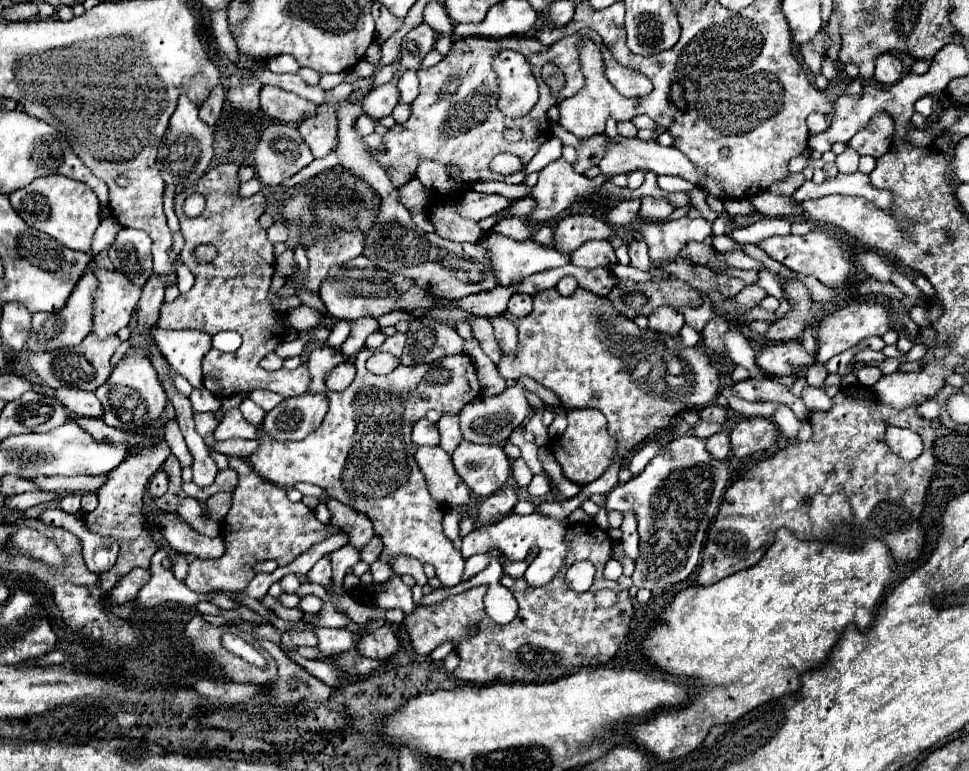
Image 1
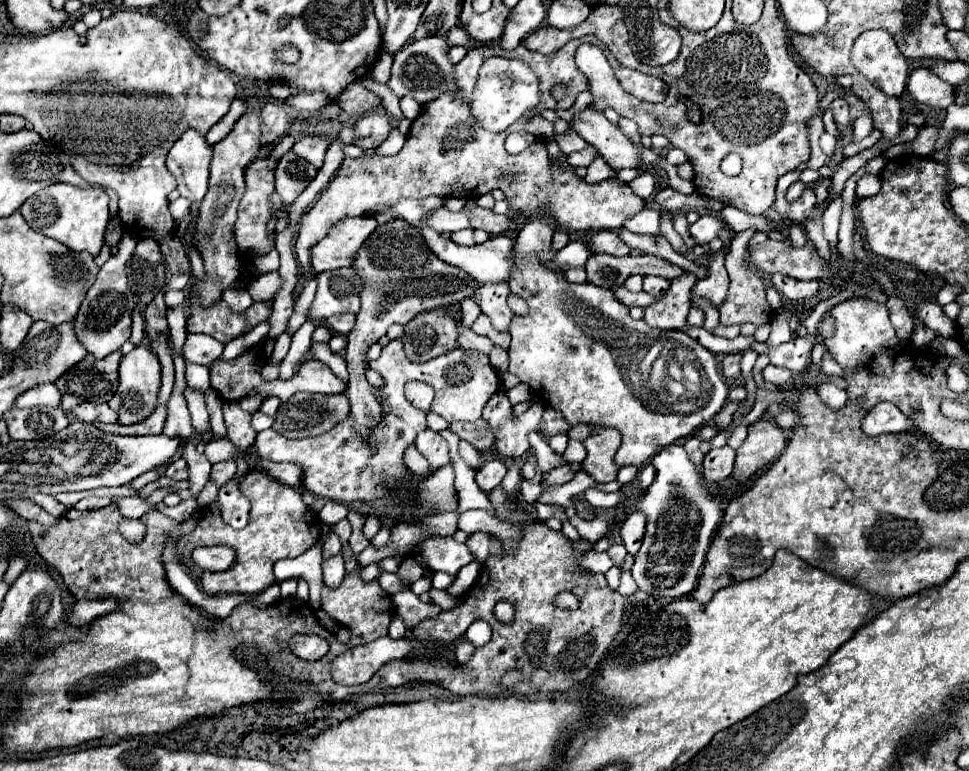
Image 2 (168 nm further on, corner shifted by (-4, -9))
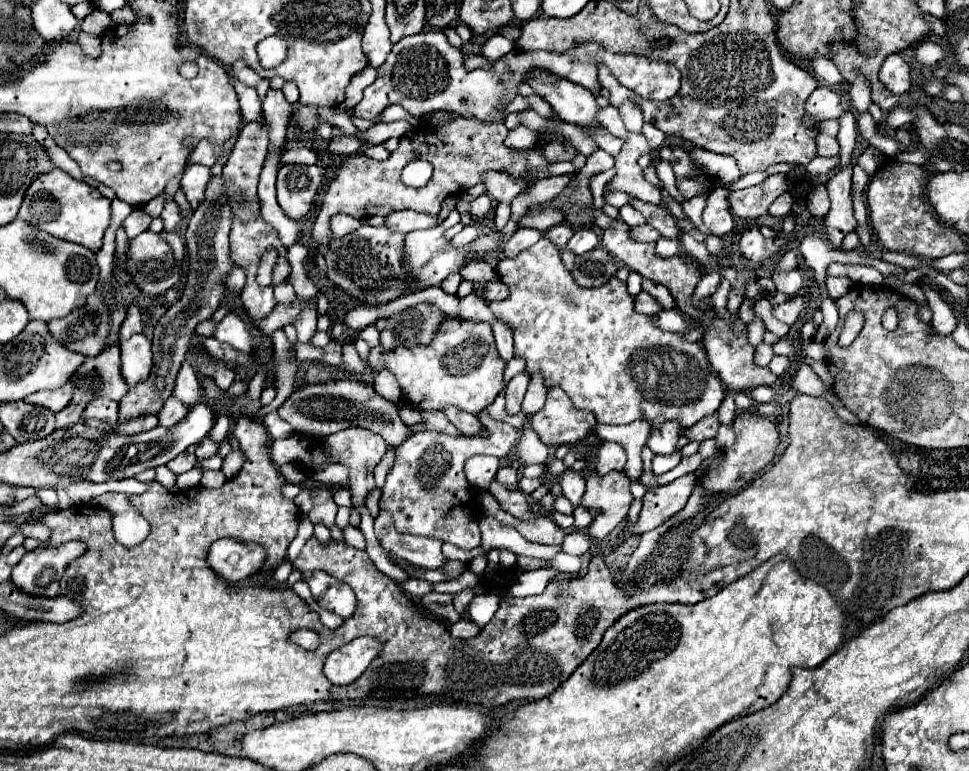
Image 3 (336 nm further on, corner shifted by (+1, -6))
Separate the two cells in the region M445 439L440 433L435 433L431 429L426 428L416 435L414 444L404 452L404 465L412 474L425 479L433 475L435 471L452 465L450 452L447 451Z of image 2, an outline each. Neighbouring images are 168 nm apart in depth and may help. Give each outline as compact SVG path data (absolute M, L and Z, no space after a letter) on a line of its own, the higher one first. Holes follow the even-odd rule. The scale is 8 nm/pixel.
M428 428L416 435L414 445L416 445L419 453L427 459L430 468L429 473L420 474L420 478L428 478L435 471L441 469L441 467L452 465L450 452L447 451L445 442L445 439L441 437L440 433L435 433L435 431L431 431Z
M411 444L409 448L404 452L403 455L404 465L408 467L408 470L411 471L412 474L416 474L416 476L420 476L420 474L428 474L429 466L428 461L421 455L416 449L416 445Z

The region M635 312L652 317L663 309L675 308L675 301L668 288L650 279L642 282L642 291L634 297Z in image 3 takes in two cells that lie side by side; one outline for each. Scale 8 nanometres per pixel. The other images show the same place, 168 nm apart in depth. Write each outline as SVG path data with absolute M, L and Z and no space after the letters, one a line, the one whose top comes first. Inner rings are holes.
M644 279L642 282L642 291L648 292L650 296L653 296L655 300L663 306L663 309L675 308L675 301L668 288L658 282L654 282L650 279Z
M640 291L639 294L634 297L633 306L635 312L652 317L657 315L658 312L663 311L663 306L658 303L653 296L650 296L648 292Z

